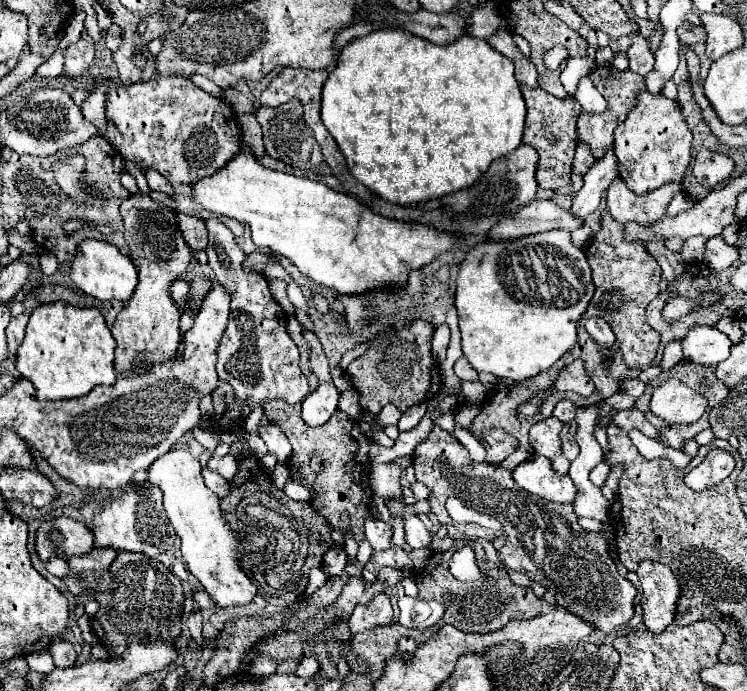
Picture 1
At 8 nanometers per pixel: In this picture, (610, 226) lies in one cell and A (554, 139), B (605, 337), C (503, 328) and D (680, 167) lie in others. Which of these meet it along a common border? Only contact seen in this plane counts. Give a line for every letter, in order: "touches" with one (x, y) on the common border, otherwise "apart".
A: apart
B: touches (605, 320)
C: touches (592, 280)
D: apart

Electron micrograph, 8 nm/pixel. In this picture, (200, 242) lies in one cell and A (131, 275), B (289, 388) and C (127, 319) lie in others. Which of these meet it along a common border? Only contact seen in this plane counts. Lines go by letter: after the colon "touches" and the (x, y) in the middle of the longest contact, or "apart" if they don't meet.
A: apart
B: touches (207, 234)
C: touches (183, 235)

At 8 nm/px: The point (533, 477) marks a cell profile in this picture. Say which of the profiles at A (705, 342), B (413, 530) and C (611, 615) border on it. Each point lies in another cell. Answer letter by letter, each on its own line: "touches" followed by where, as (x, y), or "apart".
A: apart
B: apart
C: touches (536, 494)

